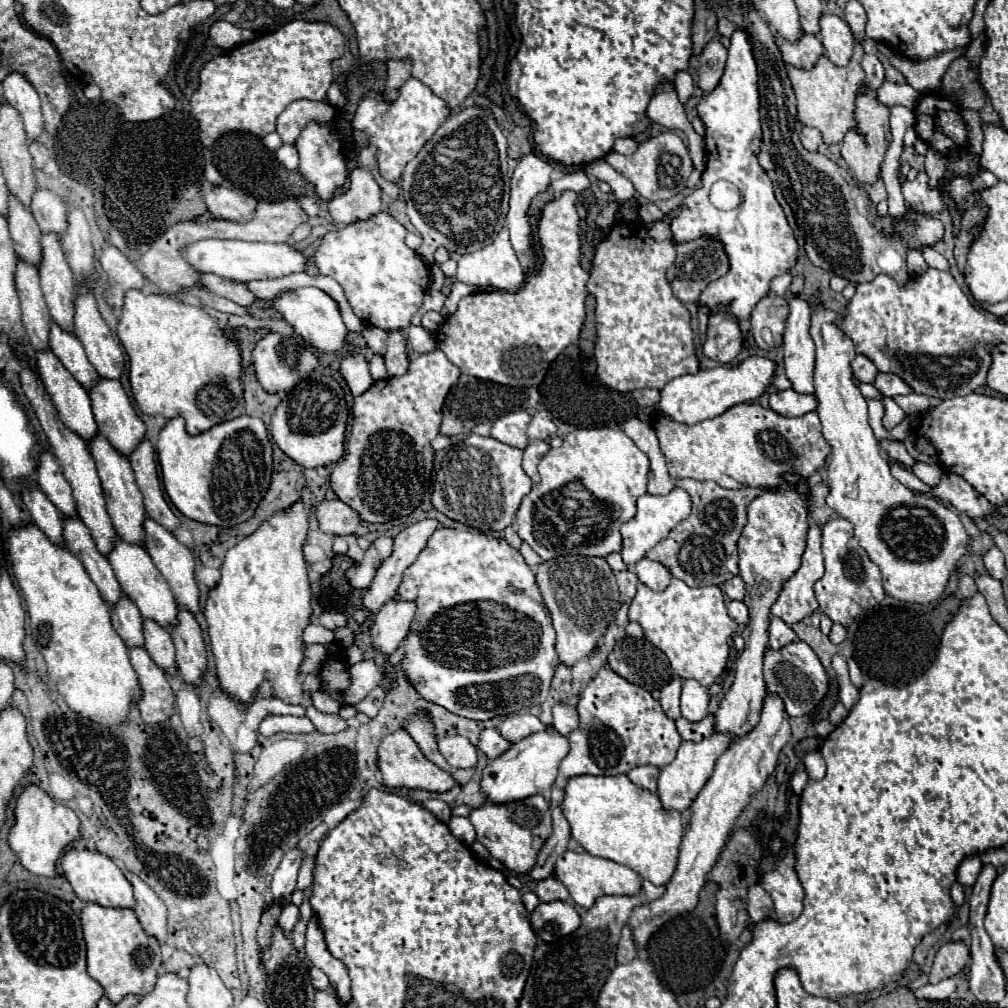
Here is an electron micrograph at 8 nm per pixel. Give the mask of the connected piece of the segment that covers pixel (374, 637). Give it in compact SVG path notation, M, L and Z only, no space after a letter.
M391 599L385 607L381 607L371 629L371 641L379 655L391 657L397 651L399 643L409 633L413 615L413 603L397 603L395 599Z

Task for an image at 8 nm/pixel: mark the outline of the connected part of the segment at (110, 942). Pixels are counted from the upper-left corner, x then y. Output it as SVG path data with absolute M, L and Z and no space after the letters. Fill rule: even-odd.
M87 903L81 911L83 937L87 943L87 973L105 989L111 1003L119 1003L125 995L147 995L161 973L161 945L147 935L131 909L113 909Z

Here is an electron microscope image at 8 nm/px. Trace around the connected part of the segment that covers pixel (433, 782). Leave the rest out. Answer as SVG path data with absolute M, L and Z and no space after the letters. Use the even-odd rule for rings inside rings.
M405 729L395 731L381 741L377 765L381 767L385 787L407 787L407 789L425 789L425 791L443 793L455 785L455 781L449 773L445 773L443 769L439 769L437 765L433 765L431 761L425 759L425 755L419 751L417 743L411 739L411 735Z

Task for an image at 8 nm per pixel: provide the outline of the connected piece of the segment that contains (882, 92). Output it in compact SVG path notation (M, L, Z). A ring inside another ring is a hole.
M885 81L877 89L877 95L879 95L879 101L885 103L887 107L893 107L893 105L917 107L917 103L921 99L921 93L915 91L913 87L909 87L909 85L893 85L889 81Z

